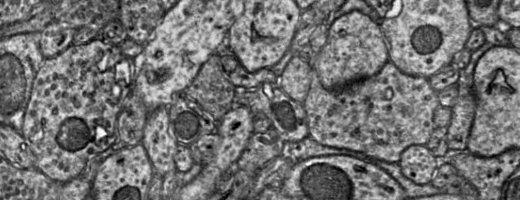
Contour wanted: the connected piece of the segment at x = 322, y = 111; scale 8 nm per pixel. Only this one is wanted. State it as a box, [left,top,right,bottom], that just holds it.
[303,23,440,163]

